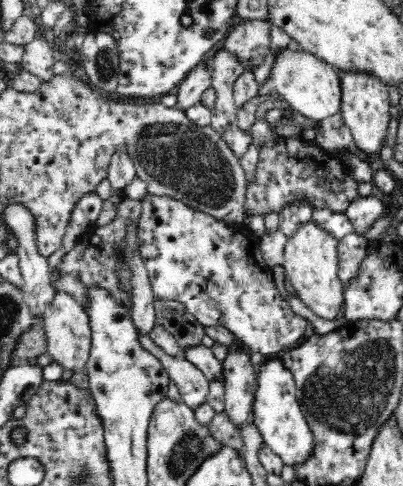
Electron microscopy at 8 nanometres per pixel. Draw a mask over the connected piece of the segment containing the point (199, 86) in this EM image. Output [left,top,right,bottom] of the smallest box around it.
[174,60,212,111]

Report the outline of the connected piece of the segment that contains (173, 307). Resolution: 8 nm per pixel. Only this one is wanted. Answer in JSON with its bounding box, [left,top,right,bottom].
[154,300,206,356]

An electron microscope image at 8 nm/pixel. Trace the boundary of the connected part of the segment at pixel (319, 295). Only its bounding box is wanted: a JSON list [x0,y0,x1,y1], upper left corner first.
[281,222,345,320]

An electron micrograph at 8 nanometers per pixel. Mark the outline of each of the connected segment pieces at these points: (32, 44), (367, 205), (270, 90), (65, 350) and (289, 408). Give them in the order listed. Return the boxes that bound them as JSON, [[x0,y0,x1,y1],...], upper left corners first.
[[21,30,56,80],[346,196,384,236],[259,47,341,122],[42,291,92,374],[252,359,314,468]]

